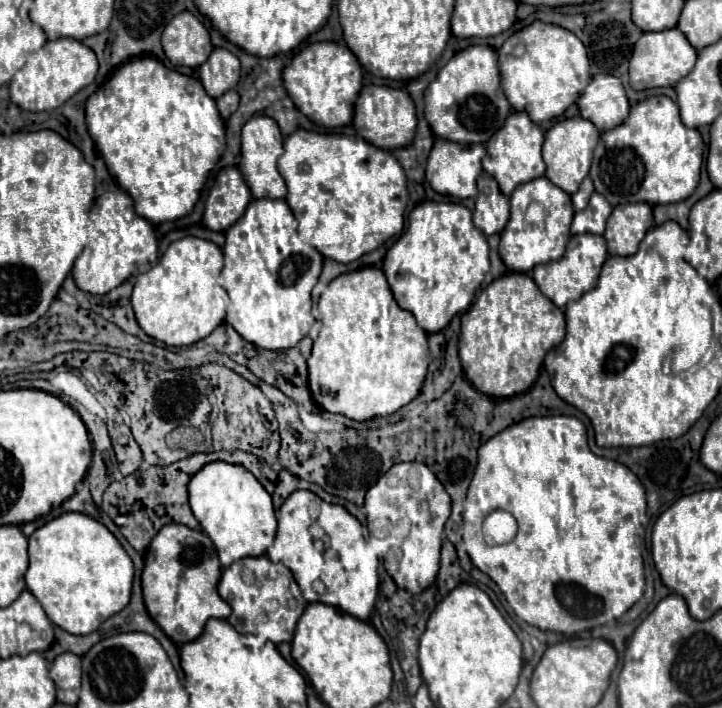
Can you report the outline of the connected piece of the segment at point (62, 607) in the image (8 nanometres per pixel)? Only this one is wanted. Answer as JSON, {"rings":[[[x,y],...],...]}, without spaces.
{"rings":[[[65,512],[29,536],[27,590],[41,602],[49,620],[71,634],[89,634],[123,610],[131,598],[133,562],[117,538],[81,512]]]}

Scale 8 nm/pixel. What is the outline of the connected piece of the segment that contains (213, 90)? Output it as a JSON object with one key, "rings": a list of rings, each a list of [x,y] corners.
{"rings":[[[215,48],[207,62],[199,66],[199,80],[211,98],[219,98],[239,82],[239,58],[225,48]]]}

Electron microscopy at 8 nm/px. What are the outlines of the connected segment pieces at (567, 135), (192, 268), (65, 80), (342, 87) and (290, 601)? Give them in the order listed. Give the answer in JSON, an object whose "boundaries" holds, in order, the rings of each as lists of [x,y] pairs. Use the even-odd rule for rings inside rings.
{"boundaries":[[[[575,116],[575,118],[565,118],[557,124],[553,124],[547,134],[545,134],[545,142],[543,142],[543,160],[547,164],[547,172],[545,176],[559,186],[561,190],[573,194],[577,192],[581,180],[589,174],[589,164],[593,158],[593,150],[599,142],[601,132],[593,126],[593,122]]],[[[195,236],[175,240],[151,270],[137,276],[131,294],[135,318],[145,334],[169,346],[187,346],[209,336],[225,320],[229,302],[225,288],[219,284],[221,268],[221,248],[211,240]]],[[[75,38],[47,40],[45,46],[41,46],[41,50],[35,50],[27,58],[25,66],[17,70],[17,74],[13,76],[9,84],[11,100],[17,106],[31,112],[53,110],[65,104],[81,88],[89,86],[95,80],[95,74],[97,74],[97,56],[83,42],[77,42]]],[[[313,42],[293,56],[291,64],[283,70],[283,84],[295,106],[325,128],[345,126],[353,118],[353,104],[361,90],[361,64],[355,54],[337,42]]],[[[247,556],[223,568],[217,592],[225,602],[229,602],[231,616],[227,618],[227,622],[237,632],[255,634],[271,640],[273,644],[291,642],[295,624],[307,608],[307,602],[293,574],[283,564],[271,562],[267,556]]]]}

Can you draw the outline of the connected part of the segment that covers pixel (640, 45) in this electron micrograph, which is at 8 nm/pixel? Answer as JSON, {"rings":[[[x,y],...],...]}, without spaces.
{"rings":[[[679,28],[661,30],[661,32],[643,32],[633,46],[633,56],[629,60],[629,84],[633,90],[661,88],[677,84],[689,70],[695,66],[697,50],[689,44],[685,34]]]}

